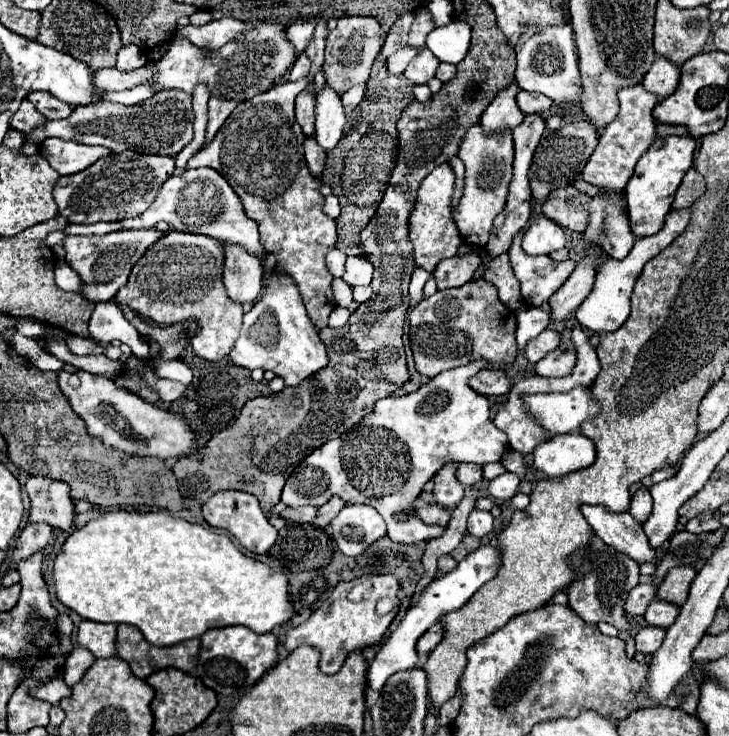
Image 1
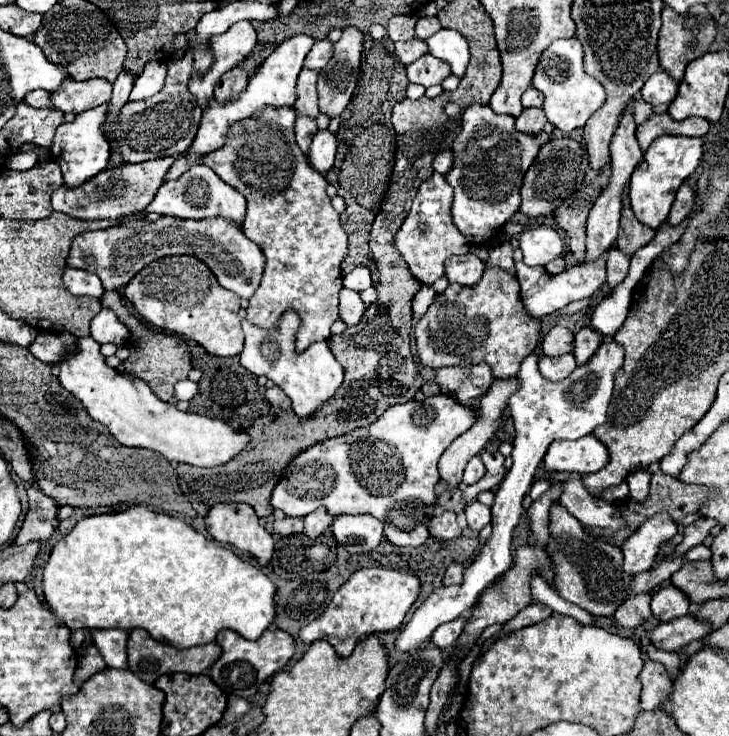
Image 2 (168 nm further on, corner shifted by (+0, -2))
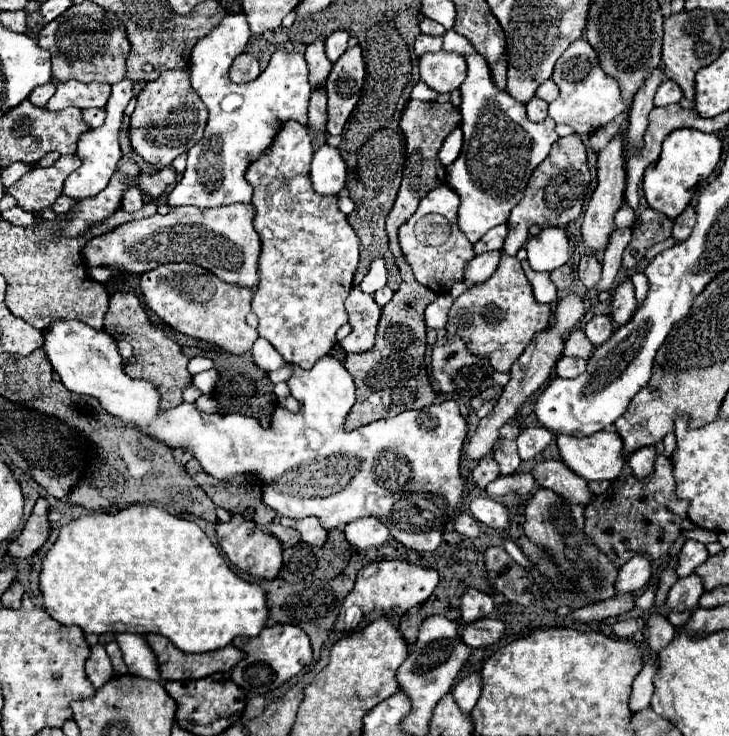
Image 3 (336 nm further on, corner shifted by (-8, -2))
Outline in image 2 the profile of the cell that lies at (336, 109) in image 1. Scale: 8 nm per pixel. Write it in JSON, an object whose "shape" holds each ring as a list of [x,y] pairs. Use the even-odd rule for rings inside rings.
{"shape":[[[327,129],[325,131],[317,131],[317,135],[313,137],[313,143],[309,147],[309,153],[307,153],[307,161],[309,165],[325,175],[331,167],[333,167],[333,159],[335,159],[335,149],[337,149],[337,139],[333,133],[329,133]]]}

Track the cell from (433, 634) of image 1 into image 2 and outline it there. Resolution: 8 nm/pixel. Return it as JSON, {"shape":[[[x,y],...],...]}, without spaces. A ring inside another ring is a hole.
{"shape":[[[467,611],[465,617],[461,617],[461,619],[455,619],[455,621],[449,621],[449,623],[443,623],[441,627],[437,627],[437,631],[433,631],[433,635],[431,635],[431,641],[435,645],[439,645],[441,649],[447,645],[455,647],[459,635],[463,633],[465,623],[469,621],[469,615],[471,615],[471,611]]]}

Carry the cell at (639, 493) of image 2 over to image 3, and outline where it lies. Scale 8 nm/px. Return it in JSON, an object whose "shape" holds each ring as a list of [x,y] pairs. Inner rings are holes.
{"shape":[[[643,447],[641,451],[635,451],[633,455],[629,455],[627,463],[631,467],[633,477],[647,479],[655,467],[655,455],[657,455],[655,447]]]}

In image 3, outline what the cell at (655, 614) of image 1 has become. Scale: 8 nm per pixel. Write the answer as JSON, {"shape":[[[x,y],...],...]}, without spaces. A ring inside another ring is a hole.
{"shape":[[[689,575],[679,579],[667,595],[667,609],[669,611],[693,611],[699,605],[699,597],[703,595],[703,583],[697,575]]]}

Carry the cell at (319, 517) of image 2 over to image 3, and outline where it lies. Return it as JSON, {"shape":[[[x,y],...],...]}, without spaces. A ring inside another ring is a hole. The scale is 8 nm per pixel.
{"shape":[[[305,517],[301,521],[297,521],[297,531],[301,531],[301,539],[309,545],[321,547],[327,539],[327,531],[321,527],[317,517]]]}

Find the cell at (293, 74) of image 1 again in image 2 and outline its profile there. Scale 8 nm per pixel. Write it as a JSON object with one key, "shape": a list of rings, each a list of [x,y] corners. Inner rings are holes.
{"shape":[[[329,39],[315,41],[309,55],[305,57],[305,67],[321,71],[327,65],[327,61],[331,59],[331,55],[333,55],[333,43]]]}

